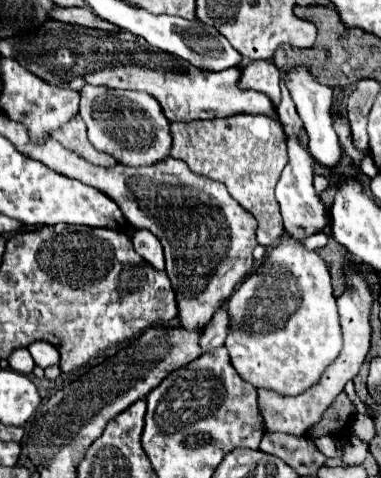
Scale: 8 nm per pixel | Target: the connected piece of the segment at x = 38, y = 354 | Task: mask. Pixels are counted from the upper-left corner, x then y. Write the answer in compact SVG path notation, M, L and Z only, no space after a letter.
M36 341L36 343L28 345L28 351L32 353L34 363L40 365L42 369L60 363L60 353L58 353L58 349L56 349L54 345L46 343L46 341Z

